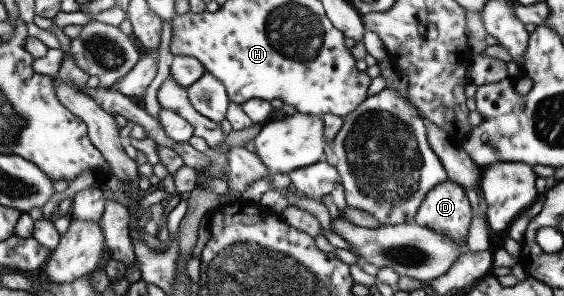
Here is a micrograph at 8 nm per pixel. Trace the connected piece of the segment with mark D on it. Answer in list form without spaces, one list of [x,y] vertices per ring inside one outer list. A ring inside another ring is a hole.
[[[445,180],[427,190],[415,212],[414,222],[447,235],[465,250],[471,206],[463,188],[453,181]]]

